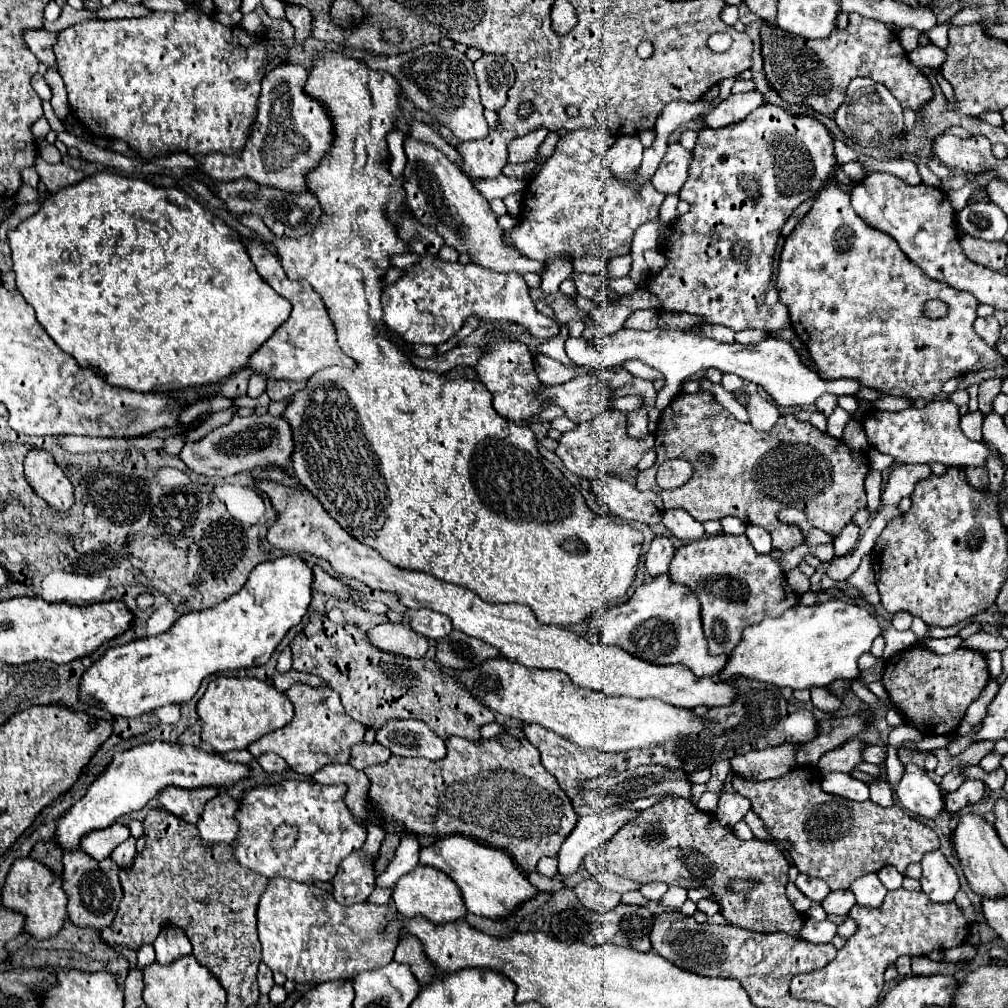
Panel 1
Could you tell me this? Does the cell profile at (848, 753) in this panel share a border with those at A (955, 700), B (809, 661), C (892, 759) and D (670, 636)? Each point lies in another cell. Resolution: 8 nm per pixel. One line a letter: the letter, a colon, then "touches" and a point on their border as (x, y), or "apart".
A: apart
B: apart
C: apart
D: apart

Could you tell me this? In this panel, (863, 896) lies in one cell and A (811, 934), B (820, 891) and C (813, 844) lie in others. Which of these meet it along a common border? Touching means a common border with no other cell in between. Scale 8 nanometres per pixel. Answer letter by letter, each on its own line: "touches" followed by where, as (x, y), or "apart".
A: apart
B: apart
C: touches (861, 876)

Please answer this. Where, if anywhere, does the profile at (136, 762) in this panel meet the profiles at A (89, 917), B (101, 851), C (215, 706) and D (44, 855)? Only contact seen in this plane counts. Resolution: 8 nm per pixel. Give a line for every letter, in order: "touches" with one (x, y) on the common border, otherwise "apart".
A: touches (71, 849)
B: touches (95, 830)
C: touches (214, 750)
D: touches (59, 845)

